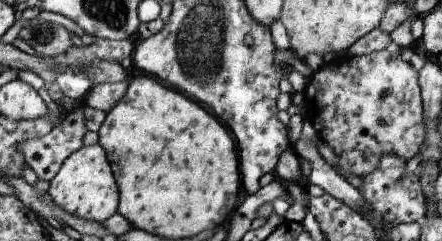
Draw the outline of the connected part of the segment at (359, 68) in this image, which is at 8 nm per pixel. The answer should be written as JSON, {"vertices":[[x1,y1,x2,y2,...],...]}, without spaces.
{"vertices":[[394,44,380,52,324,62,320,70,311,73,311,79,307,80,302,93,307,111,305,119,312,123,317,139,327,143,338,157,336,172,343,177,354,175,364,178,372,174,384,154,396,154,408,162,421,152,426,125,418,71,412,68,404,52]]}

